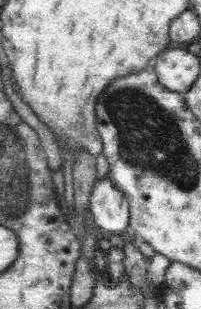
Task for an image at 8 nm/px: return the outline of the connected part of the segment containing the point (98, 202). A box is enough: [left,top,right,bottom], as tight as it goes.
[90,175,130,235]

